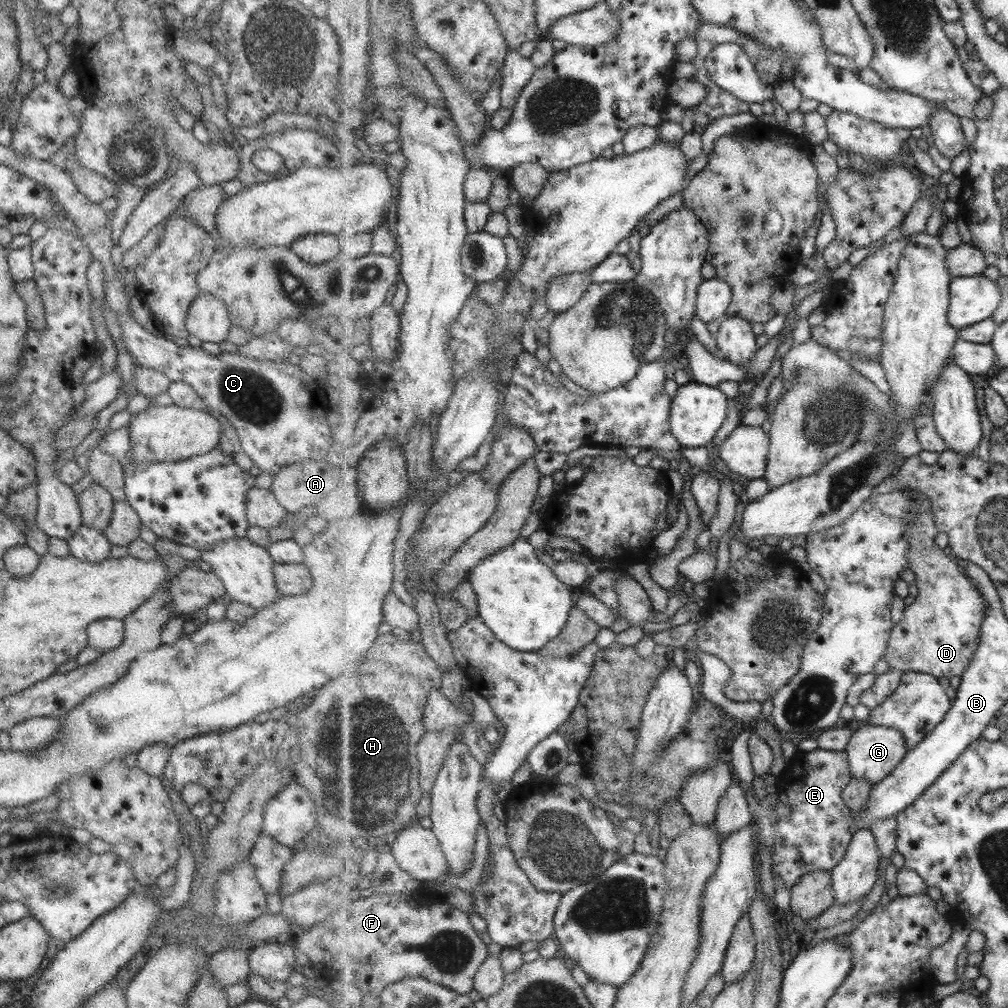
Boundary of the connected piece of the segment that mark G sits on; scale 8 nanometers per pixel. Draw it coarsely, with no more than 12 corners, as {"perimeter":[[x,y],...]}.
{"perimeter":[[895,727],[856,729],[847,744],[853,778],[877,784],[907,754]]}

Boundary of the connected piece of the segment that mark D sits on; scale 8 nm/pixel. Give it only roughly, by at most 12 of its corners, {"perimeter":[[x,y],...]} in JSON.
{"perimeter":[[908,525],[918,595],[893,628],[889,668],[963,678],[989,602]]}

